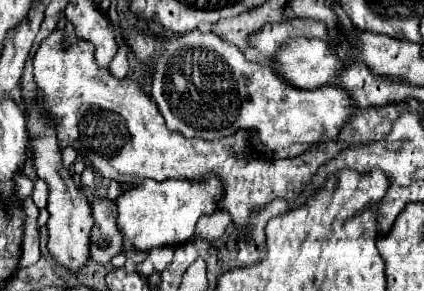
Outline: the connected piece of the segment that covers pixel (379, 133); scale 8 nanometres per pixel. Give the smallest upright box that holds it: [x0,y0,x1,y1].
[34,21,392,228]

